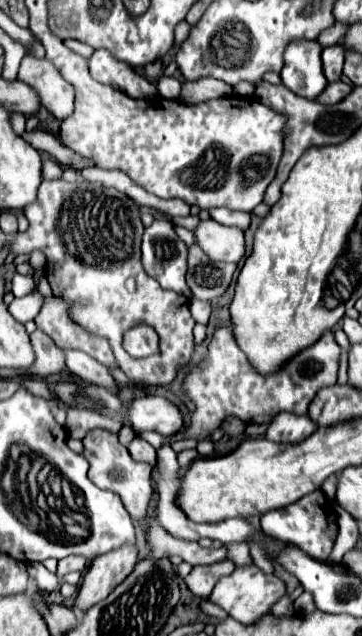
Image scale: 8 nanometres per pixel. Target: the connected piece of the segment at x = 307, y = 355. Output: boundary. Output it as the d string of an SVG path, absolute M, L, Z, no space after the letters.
M233 327L217 329L209 343L207 355L197 363L195 369L191 369L185 375L181 383L183 395L189 397L195 405L191 413L191 423L185 425L181 431L177 431L173 437L169 437L169 441L187 439L187 437L203 439L213 429L217 429L227 417L237 417L243 423L269 423L269 419L273 419L277 411L293 411L297 415L305 415L315 393L321 387L333 385L337 381L339 353L341 347L335 343L333 333L325 331L317 343L293 355L277 373L261 375L249 363L245 353L237 347L237 341L233 337Z

